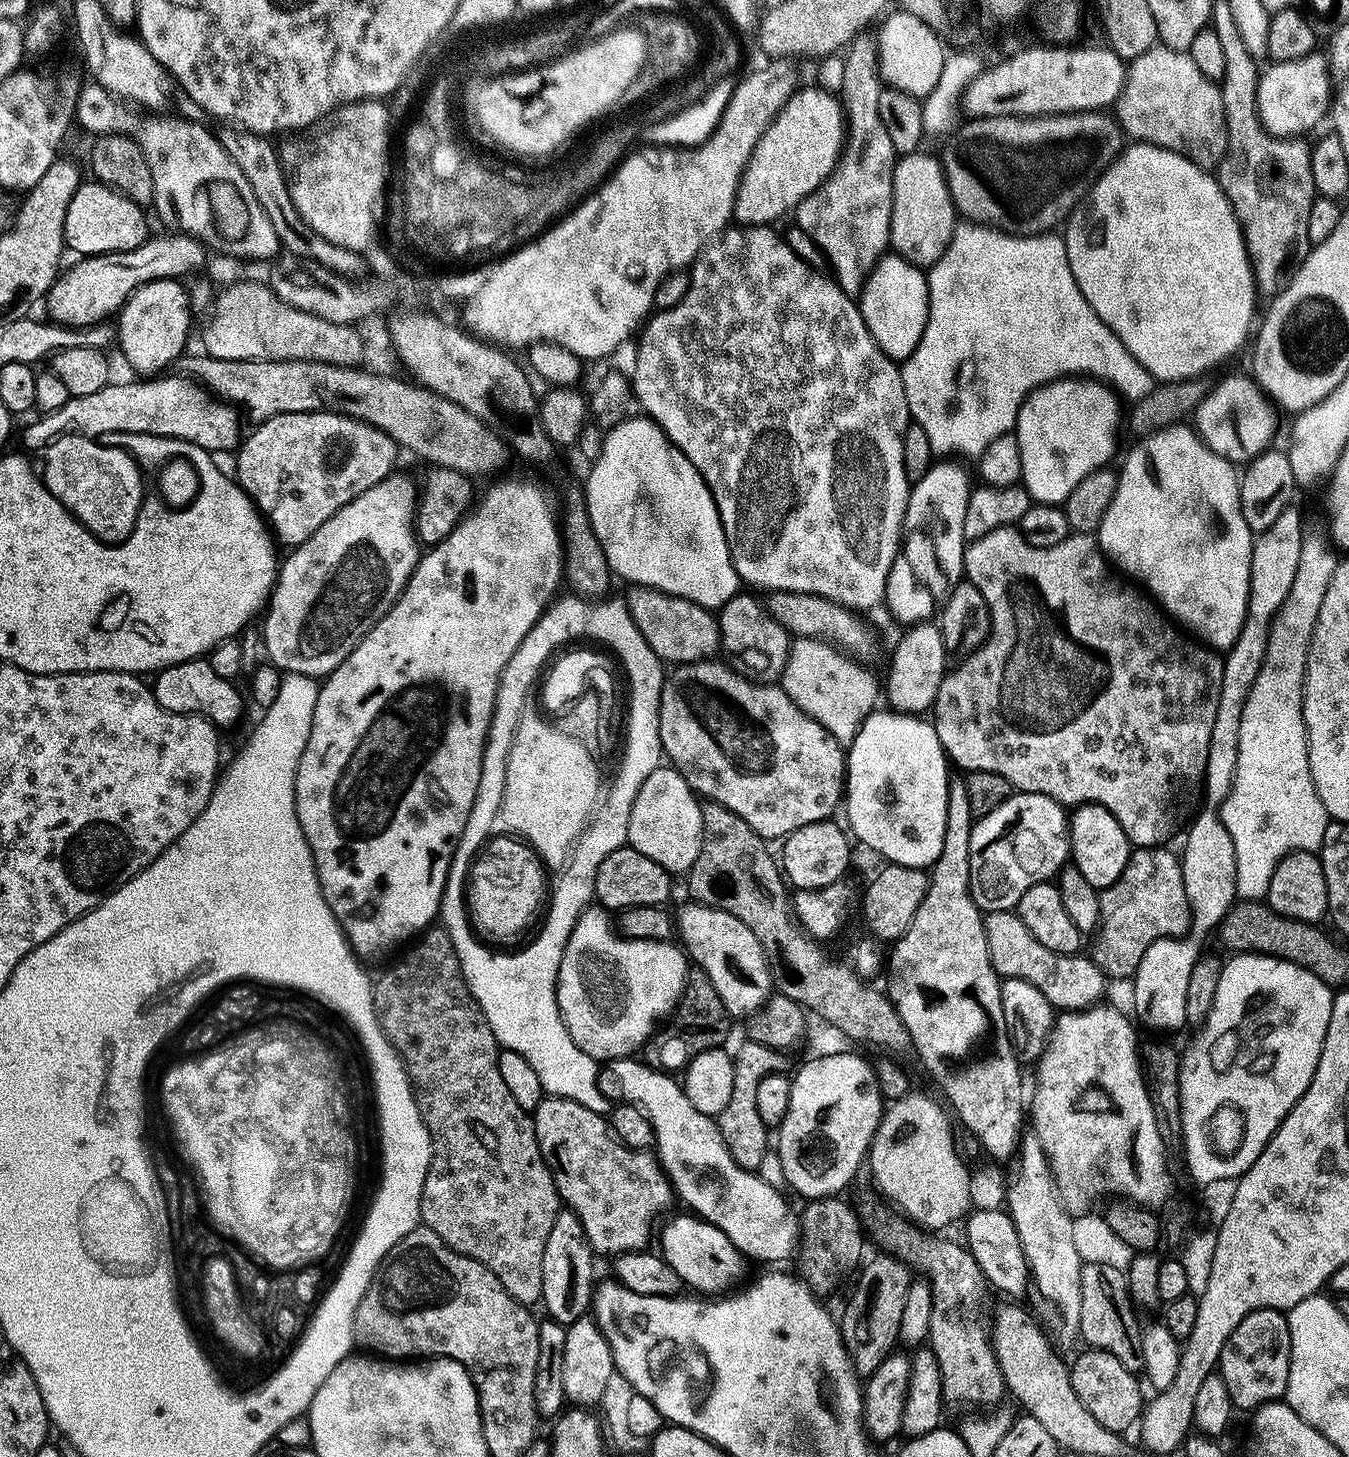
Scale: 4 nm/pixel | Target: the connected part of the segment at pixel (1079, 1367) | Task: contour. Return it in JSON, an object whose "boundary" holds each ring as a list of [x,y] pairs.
{"boundary":[[[1084,1350],[1076,1360],[1076,1365],[1071,1365],[1072,1385],[1082,1398],[1082,1406],[1098,1420],[1106,1430],[1127,1433],[1127,1428],[1135,1429],[1146,1407],[1146,1396],[1140,1393],[1140,1384],[1137,1373],[1126,1370],[1114,1354],[1106,1354],[1095,1350]]]}

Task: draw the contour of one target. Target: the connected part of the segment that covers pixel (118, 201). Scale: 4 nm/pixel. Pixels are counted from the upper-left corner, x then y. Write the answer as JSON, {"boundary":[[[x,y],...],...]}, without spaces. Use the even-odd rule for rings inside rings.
{"boundary":[[[99,182],[81,183],[74,202],[70,202],[70,214],[66,214],[66,245],[77,252],[77,257],[108,256],[111,252],[133,252],[149,238],[145,209],[126,199]]]}

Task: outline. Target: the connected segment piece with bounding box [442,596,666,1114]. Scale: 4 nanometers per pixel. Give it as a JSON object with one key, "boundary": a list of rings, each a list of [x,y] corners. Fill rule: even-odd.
{"boundary":[[[569,597],[564,600],[559,599],[549,607],[542,619],[535,624],[534,630],[523,640],[514,658],[510,658],[510,666],[506,666],[504,671],[500,693],[496,699],[495,717],[488,732],[487,748],[484,751],[478,796],[475,798],[474,809],[466,824],[464,836],[460,840],[460,847],[457,848],[456,856],[452,860],[452,871],[448,874],[448,889],[444,892],[442,905],[442,924],[452,935],[456,952],[460,955],[460,965],[468,989],[484,1011],[484,1017],[490,1022],[501,1049],[522,1054],[522,1058],[526,1058],[526,1062],[534,1066],[548,1096],[566,1098],[570,1102],[578,1102],[578,1106],[586,1106],[586,1110],[604,1114],[609,1111],[607,1100],[609,1097],[602,1087],[601,1065],[594,1058],[590,1058],[590,1054],[578,1050],[578,1046],[570,1038],[556,997],[556,983],[564,951],[578,926],[581,914],[588,911],[594,897],[588,892],[578,896],[558,896],[556,908],[548,924],[550,930],[546,932],[544,940],[530,954],[524,954],[522,958],[516,960],[494,958],[482,948],[478,948],[468,934],[460,906],[460,882],[468,858],[486,856],[486,852],[500,840],[508,840],[512,844],[524,841],[517,829],[511,827],[501,816],[503,797],[510,784],[506,748],[508,742],[516,742],[510,740],[510,736],[512,732],[518,732],[522,726],[530,690],[538,682],[542,684],[542,691],[547,689],[548,673],[558,669],[558,664],[562,664],[564,660],[568,660],[566,656],[560,657],[560,652],[568,648],[568,640],[594,640],[594,646],[598,646],[600,652],[610,652],[614,654],[614,658],[618,658],[622,674],[630,674],[626,694],[634,714],[630,726],[622,730],[623,734],[640,732],[640,736],[644,736],[644,732],[652,732],[652,728],[644,728],[644,724],[652,720],[648,712],[660,712],[660,695],[666,679],[664,663],[654,654],[653,648],[638,630],[627,603],[621,599],[593,602],[583,597]],[[635,720],[644,720],[644,724],[636,724],[633,728]]]}

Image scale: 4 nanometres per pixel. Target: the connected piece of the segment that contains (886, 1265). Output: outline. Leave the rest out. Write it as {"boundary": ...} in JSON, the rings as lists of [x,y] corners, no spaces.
{"boundary":[[[880,1254],[877,1260],[868,1260],[863,1270],[856,1284],[856,1293],[844,1312],[844,1320],[839,1321],[839,1326],[857,1376],[869,1378],[897,1351],[896,1344],[901,1343],[902,1313],[906,1310],[906,1294],[912,1285],[914,1273],[904,1261],[887,1254]]]}

